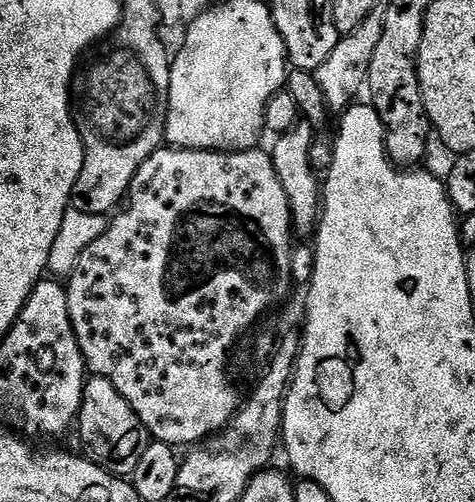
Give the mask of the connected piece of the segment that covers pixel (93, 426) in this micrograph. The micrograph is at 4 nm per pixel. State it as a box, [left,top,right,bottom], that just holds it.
[76,377,151,477]

